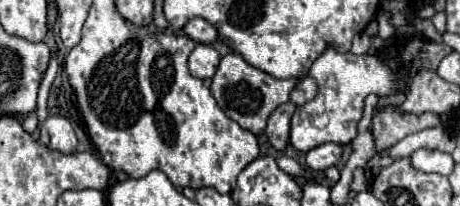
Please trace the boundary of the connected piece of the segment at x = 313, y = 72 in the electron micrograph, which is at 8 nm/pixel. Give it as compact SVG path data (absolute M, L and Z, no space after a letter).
M333 47L325 49L321 57L311 65L309 77L319 85L319 93L313 101L297 107L291 119L289 143L297 151L311 151L323 143L351 143L357 137L357 123L363 115L363 101L369 93L391 95L397 91L397 73L393 73L377 55L353 55L337 53Z

